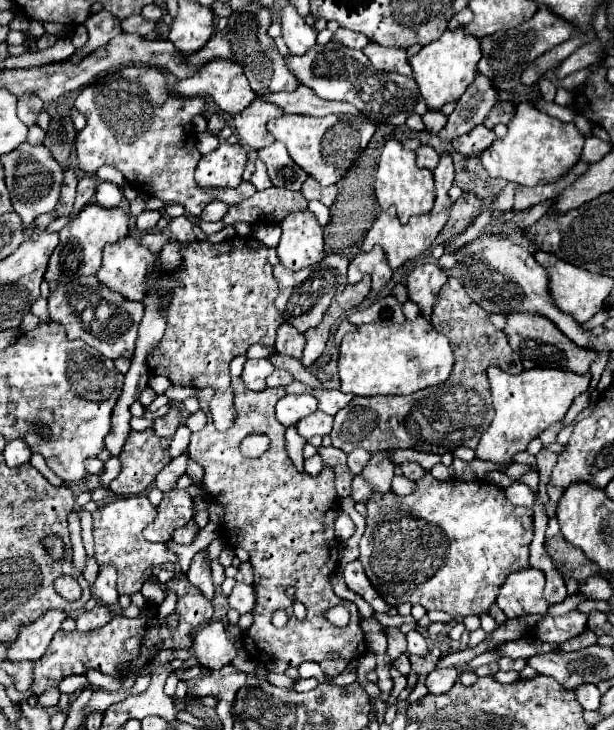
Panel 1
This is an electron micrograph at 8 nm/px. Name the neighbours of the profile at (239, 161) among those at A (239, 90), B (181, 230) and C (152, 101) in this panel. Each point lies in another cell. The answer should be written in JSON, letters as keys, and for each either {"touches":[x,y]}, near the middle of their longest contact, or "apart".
{"A":"apart","B":"apart","C":{"touches":[211,187]}}

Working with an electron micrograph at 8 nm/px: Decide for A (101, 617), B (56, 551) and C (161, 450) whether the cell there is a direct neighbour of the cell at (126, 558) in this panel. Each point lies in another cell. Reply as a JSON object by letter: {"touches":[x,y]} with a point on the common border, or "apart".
{"A":"apart","B":"apart","C":{"touches":[130,495]}}

